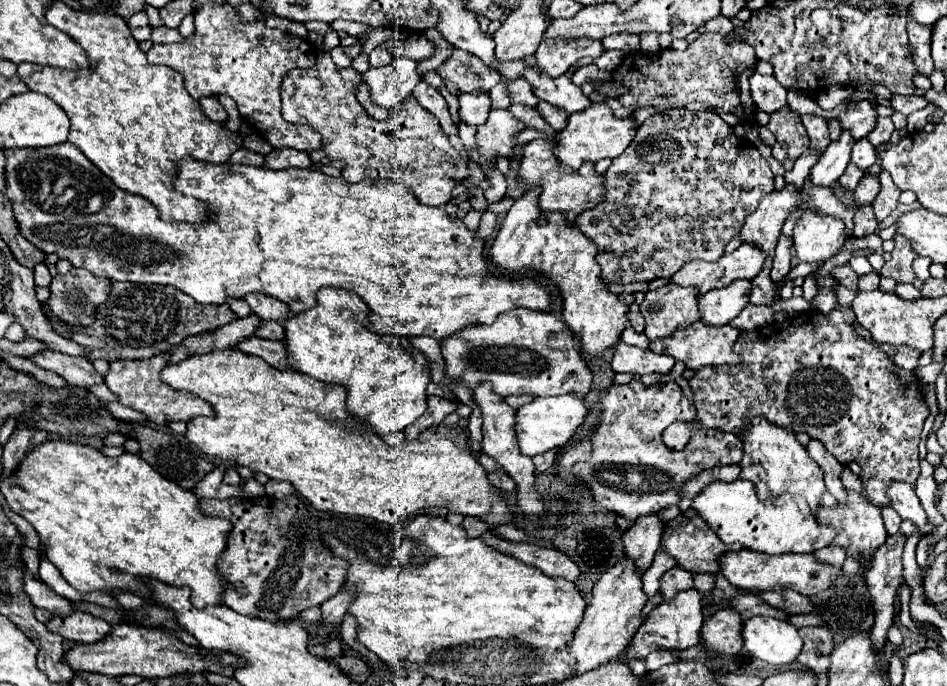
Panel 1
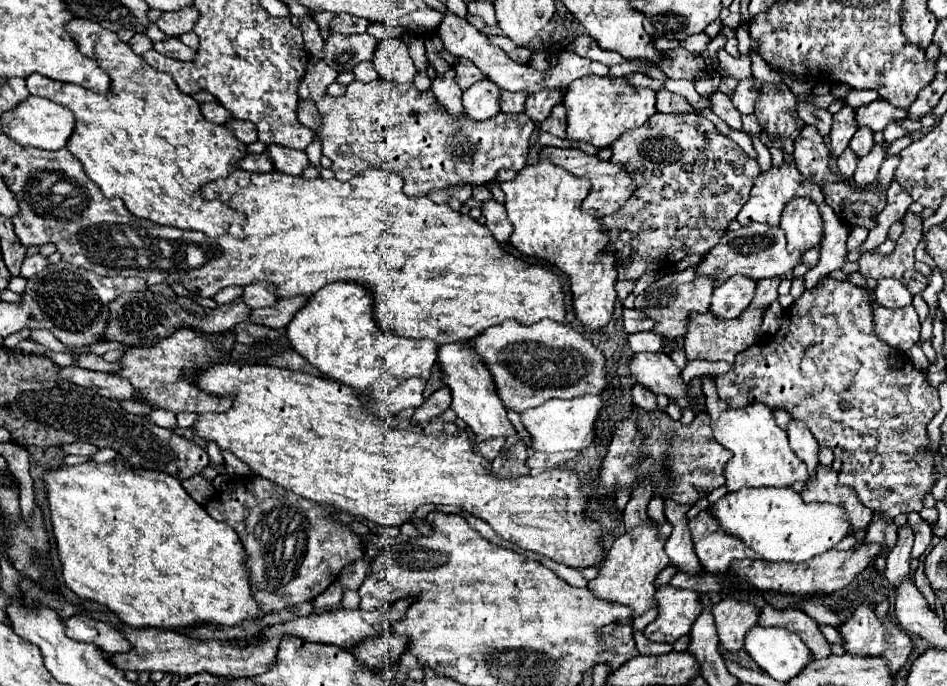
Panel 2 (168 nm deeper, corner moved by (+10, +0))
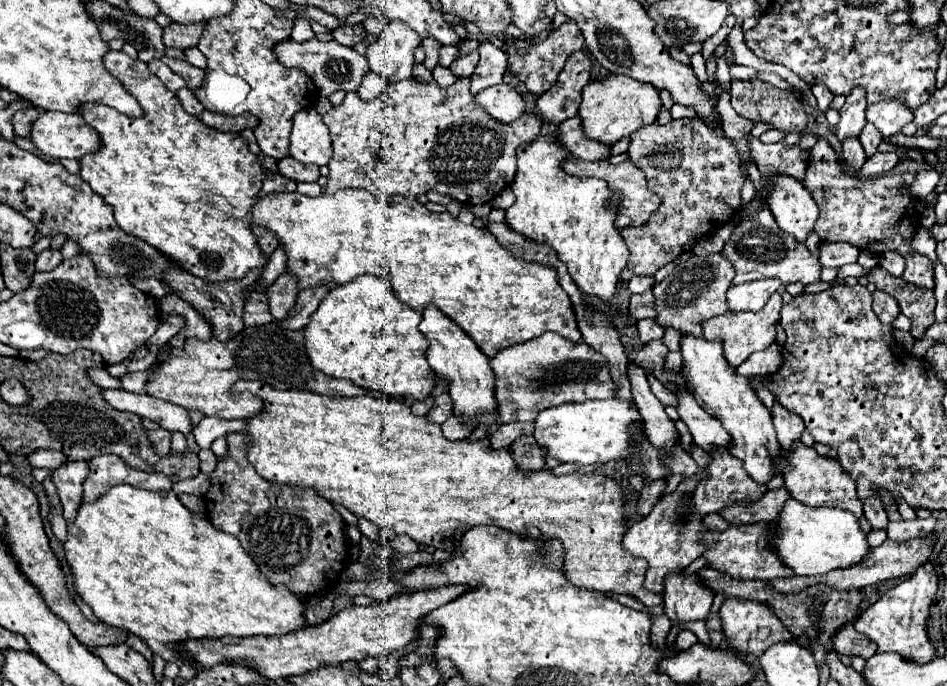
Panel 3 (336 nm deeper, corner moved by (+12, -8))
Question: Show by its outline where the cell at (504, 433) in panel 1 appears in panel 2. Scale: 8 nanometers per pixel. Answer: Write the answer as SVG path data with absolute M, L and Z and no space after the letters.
M454 342L454 344L440 346L438 364L442 368L444 382L452 392L450 408L456 412L456 416L468 424L468 428L474 432L478 444L484 440L492 440L492 438L504 438L506 444L502 446L500 456L508 456L512 446L518 444L520 438L518 438L518 432L512 426L512 422L506 418L506 408L496 394L488 368L468 350L466 342Z

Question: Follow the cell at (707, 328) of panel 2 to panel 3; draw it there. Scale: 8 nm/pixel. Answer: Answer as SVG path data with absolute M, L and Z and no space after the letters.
M776 292L776 296L770 296L768 304L760 312L740 312L740 318L732 318L732 312L726 312L722 316L714 316L712 320L706 320L702 324L704 338L722 340L724 342L724 356L728 358L728 364L736 368L744 360L748 360L750 354L758 352L758 350L766 350L776 340L776 326L780 320L780 308L782 308L782 296Z

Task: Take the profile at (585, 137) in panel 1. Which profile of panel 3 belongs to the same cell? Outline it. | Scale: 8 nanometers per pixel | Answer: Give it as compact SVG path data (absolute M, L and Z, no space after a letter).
M608 74L602 80L594 80L584 88L578 116L582 118L582 126L588 138L612 146L620 138L636 132L638 128L654 124L660 108L660 94L656 92L656 88L652 88L652 84L644 84L620 74Z

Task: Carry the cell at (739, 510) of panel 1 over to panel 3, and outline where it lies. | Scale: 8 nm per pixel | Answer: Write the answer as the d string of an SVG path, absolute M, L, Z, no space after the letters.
M790 498L784 504L778 522L772 524L780 528L780 534L770 534L768 544L778 550L784 564L798 576L822 576L830 570L850 568L860 564L870 554L870 546L858 518L840 508L808 508Z

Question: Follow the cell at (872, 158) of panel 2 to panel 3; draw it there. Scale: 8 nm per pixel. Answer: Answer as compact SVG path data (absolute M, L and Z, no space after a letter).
M876 152L872 158L866 160L866 164L862 166L862 176L870 178L870 176L878 176L878 174L886 174L888 170L892 170L900 160L898 152Z

